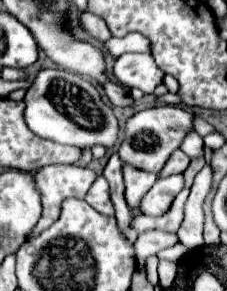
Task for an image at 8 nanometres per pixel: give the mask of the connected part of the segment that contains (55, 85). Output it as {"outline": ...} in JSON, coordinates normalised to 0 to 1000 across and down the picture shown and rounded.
{"outline":[[[176,237],[150,285],[115,313],[106,354],[115,430],[167,471],[264,485],[282,498],[326,498],[352,512],[388,512],[405,498],[458,498],[467,512],[485,512],[520,478],[520,416],[485,368],[449,354],[432,306],[396,278],[308,244]]]}

